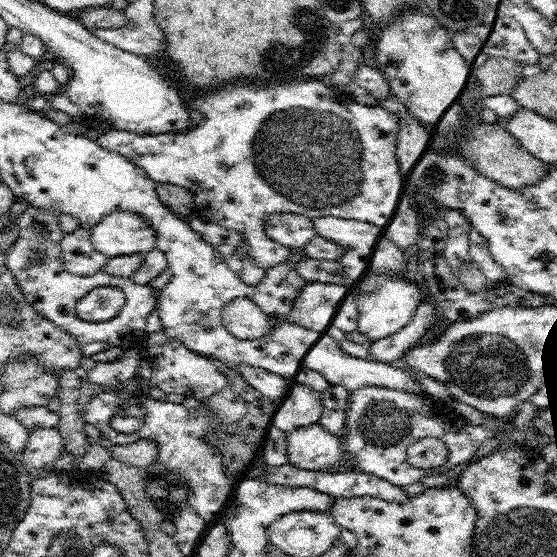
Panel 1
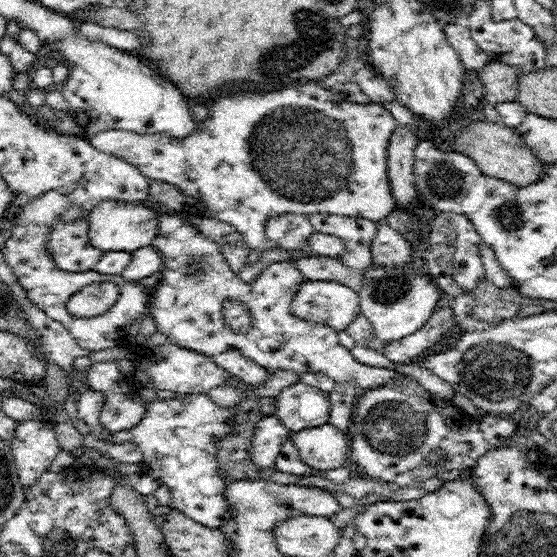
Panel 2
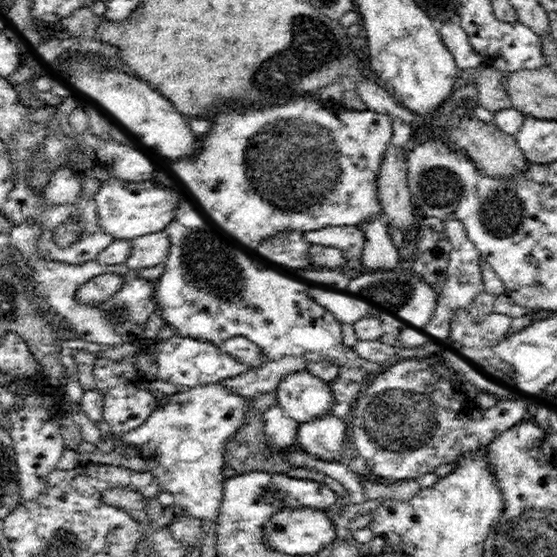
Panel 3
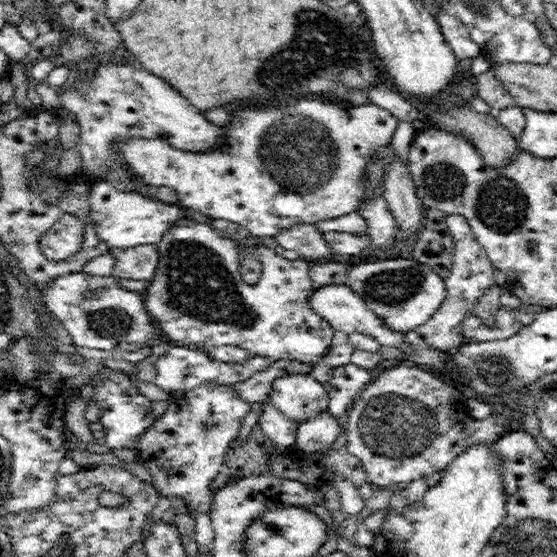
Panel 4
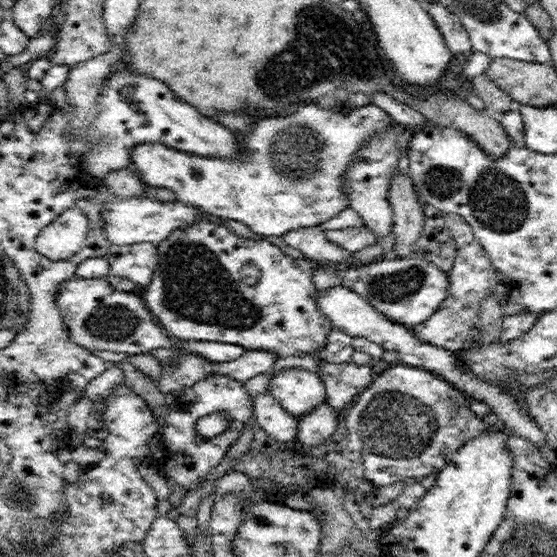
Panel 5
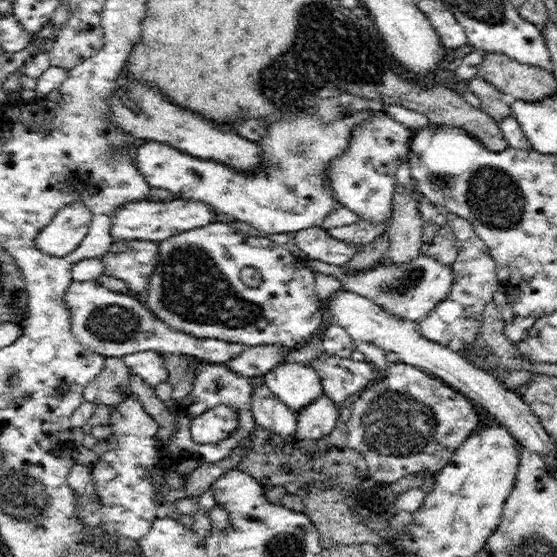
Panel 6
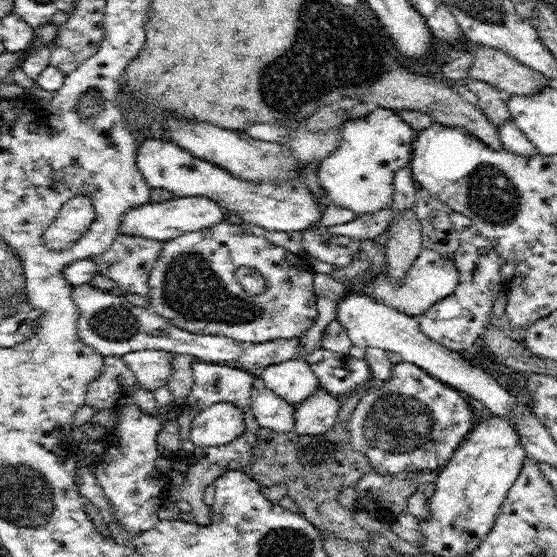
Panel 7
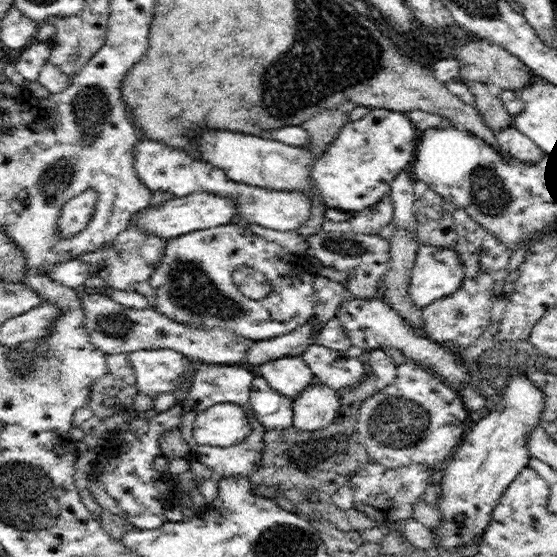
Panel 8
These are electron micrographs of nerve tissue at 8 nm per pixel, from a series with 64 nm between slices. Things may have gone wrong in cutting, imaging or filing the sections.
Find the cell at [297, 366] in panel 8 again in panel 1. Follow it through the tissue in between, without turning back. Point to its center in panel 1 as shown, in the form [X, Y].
[294, 405]

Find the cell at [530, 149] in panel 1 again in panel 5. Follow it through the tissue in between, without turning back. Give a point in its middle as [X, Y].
[549, 131]

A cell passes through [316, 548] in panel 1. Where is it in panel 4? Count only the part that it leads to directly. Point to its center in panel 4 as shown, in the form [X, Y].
[292, 535]

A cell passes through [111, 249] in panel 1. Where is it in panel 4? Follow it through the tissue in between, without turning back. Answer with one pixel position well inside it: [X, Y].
[122, 219]

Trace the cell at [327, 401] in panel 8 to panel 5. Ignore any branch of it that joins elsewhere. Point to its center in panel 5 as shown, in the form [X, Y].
[316, 427]

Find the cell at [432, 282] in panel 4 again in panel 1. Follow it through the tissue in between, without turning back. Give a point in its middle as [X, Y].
[386, 302]

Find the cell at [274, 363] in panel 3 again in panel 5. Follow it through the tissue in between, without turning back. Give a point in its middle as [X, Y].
[259, 384]

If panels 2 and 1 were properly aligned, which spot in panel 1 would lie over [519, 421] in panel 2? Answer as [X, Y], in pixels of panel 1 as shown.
[511, 417]

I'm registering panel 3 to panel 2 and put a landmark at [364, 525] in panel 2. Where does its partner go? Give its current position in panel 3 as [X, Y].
[367, 521]

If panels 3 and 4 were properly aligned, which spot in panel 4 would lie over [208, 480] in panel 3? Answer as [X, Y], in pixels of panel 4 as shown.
[205, 484]

